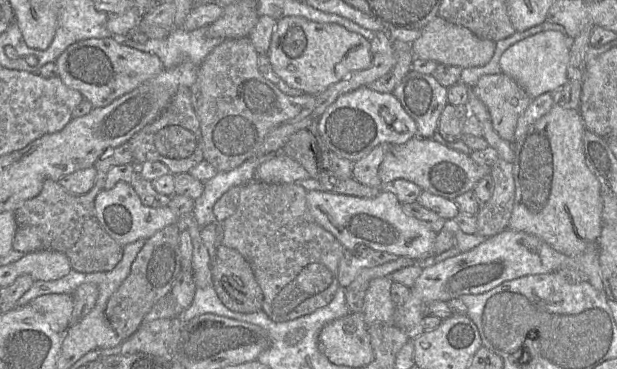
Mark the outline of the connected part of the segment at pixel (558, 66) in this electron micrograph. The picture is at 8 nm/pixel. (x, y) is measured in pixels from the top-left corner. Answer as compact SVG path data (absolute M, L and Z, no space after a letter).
M549 30L534 34L511 45L501 55L501 72L514 79L527 94L535 99L549 91L560 90L568 81L567 66L570 40L565 33Z

